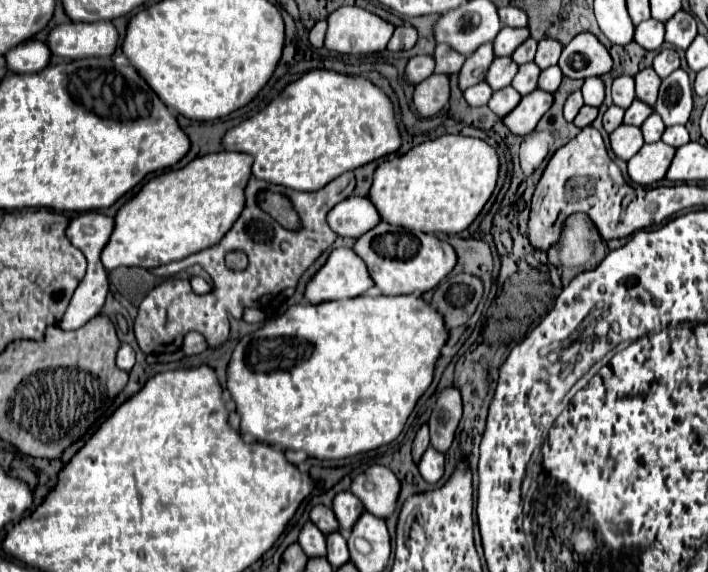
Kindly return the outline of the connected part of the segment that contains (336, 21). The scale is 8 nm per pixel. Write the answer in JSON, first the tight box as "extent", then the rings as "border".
{"extent":[325,7,395,55],"border":[[[339,7],[327,17],[325,49],[345,55],[383,51],[395,27],[361,7]]]}

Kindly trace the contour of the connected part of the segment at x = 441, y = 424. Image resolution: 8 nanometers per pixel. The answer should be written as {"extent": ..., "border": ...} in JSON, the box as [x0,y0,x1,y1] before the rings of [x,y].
{"extent":[429,387,461,453],"border":[[[447,387],[439,393],[437,403],[429,417],[431,447],[445,453],[453,443],[459,419],[461,419],[461,393],[457,387]]]}

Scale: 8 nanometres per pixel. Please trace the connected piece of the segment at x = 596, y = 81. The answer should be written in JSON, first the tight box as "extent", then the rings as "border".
{"extent":[581,77,603,107],"border":[[[599,77],[585,79],[585,83],[581,87],[581,93],[583,93],[583,101],[587,105],[599,107],[603,103],[603,81]]]}

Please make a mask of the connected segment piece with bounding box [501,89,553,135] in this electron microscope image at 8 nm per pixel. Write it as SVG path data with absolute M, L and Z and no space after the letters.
M535 89L529 95L523 95L519 105L511 113L507 113L507 117L503 117L501 121L509 129L509 133L527 135L527 133L531 133L535 129L537 121L551 107L551 103L553 103L551 93Z

